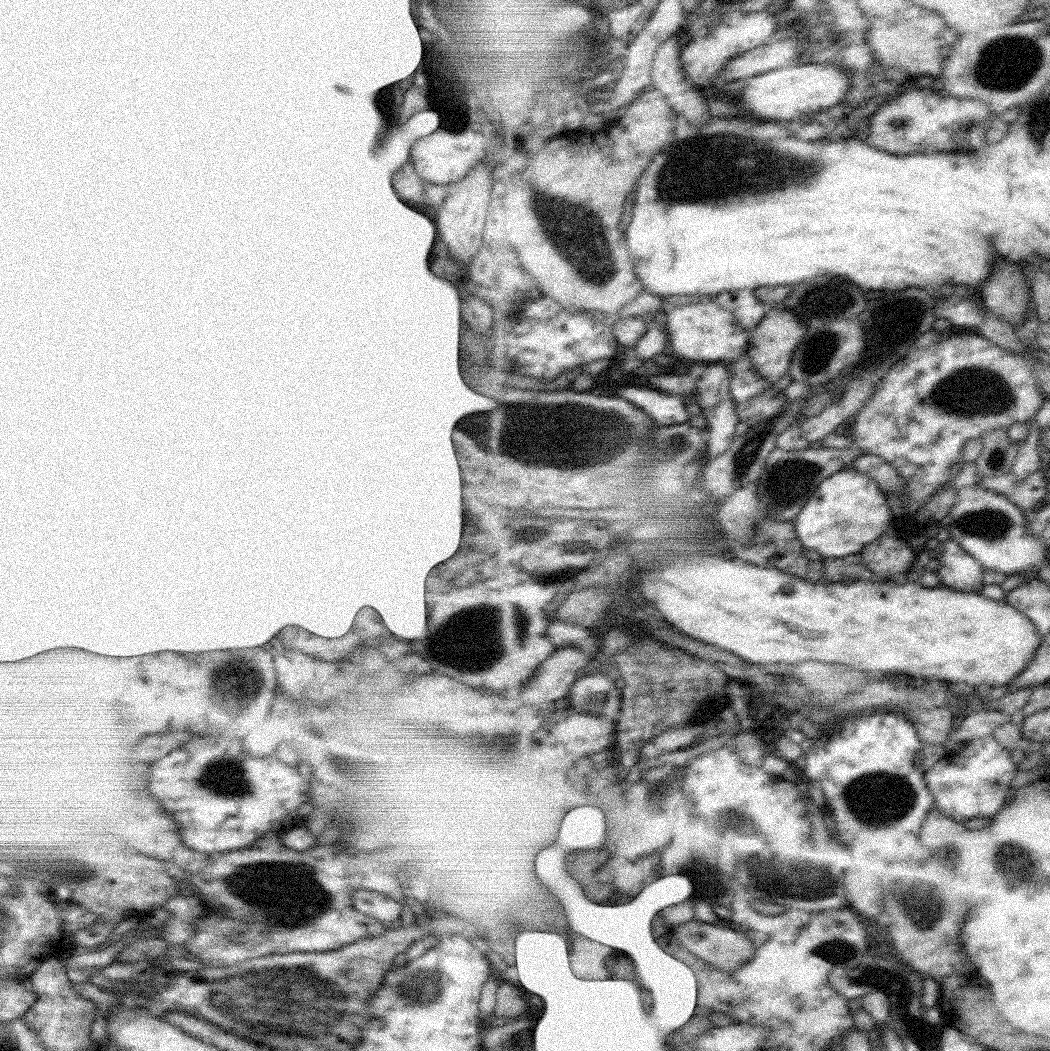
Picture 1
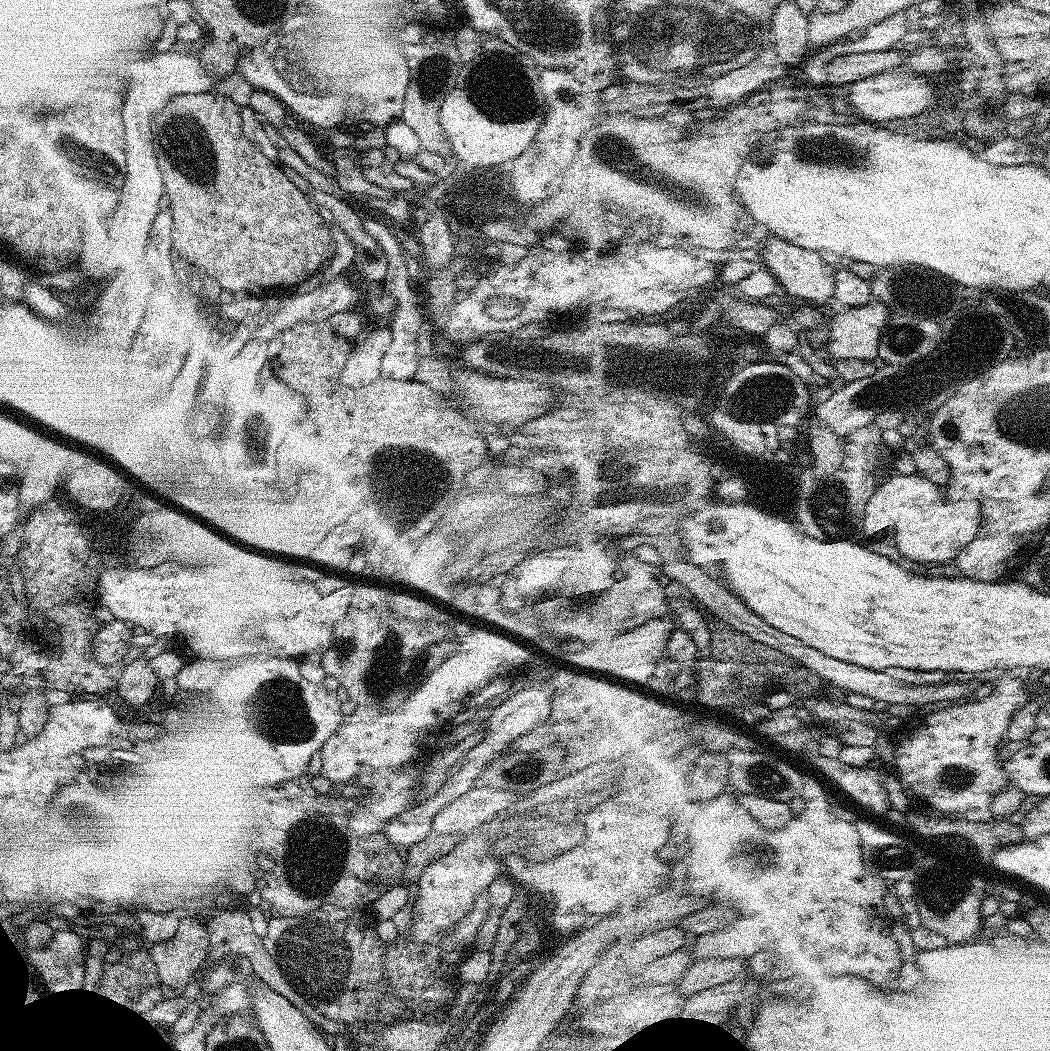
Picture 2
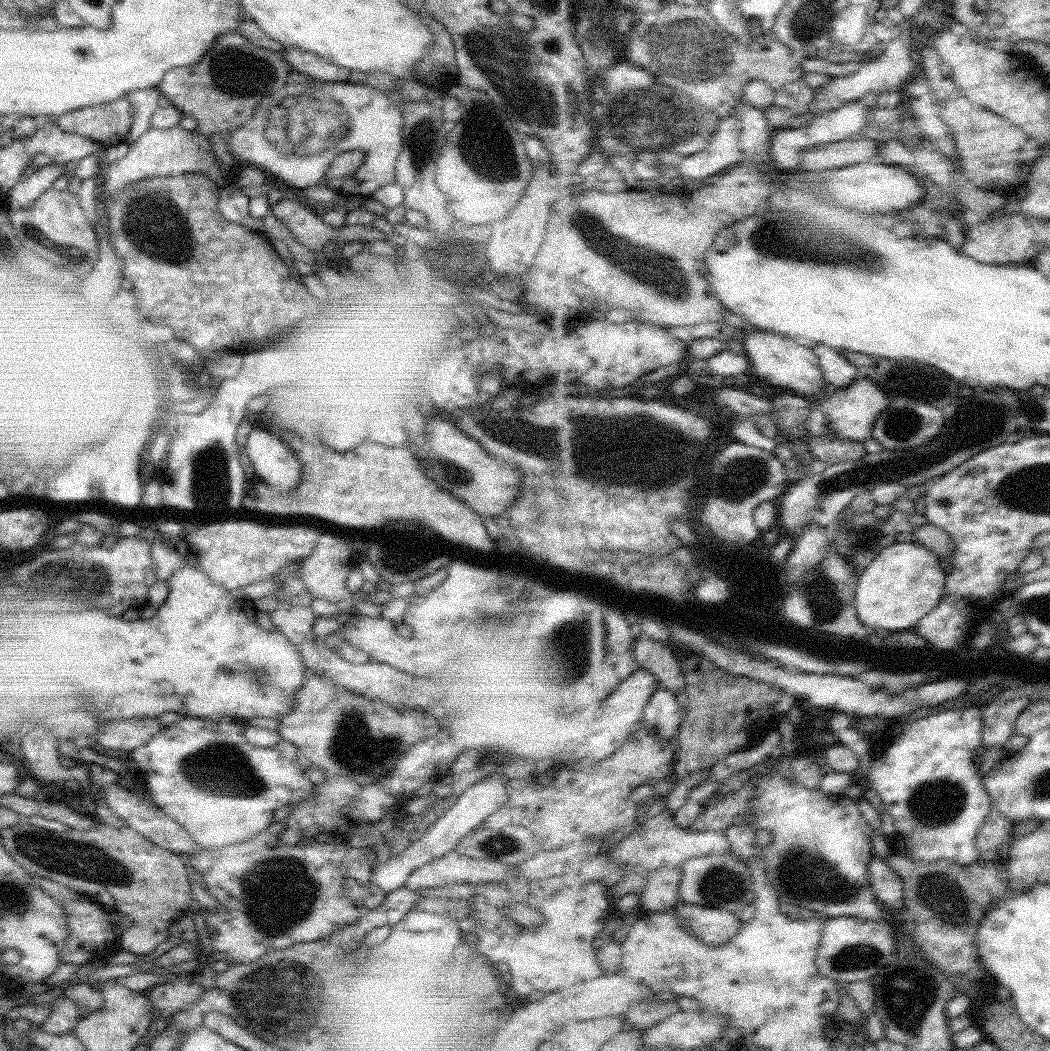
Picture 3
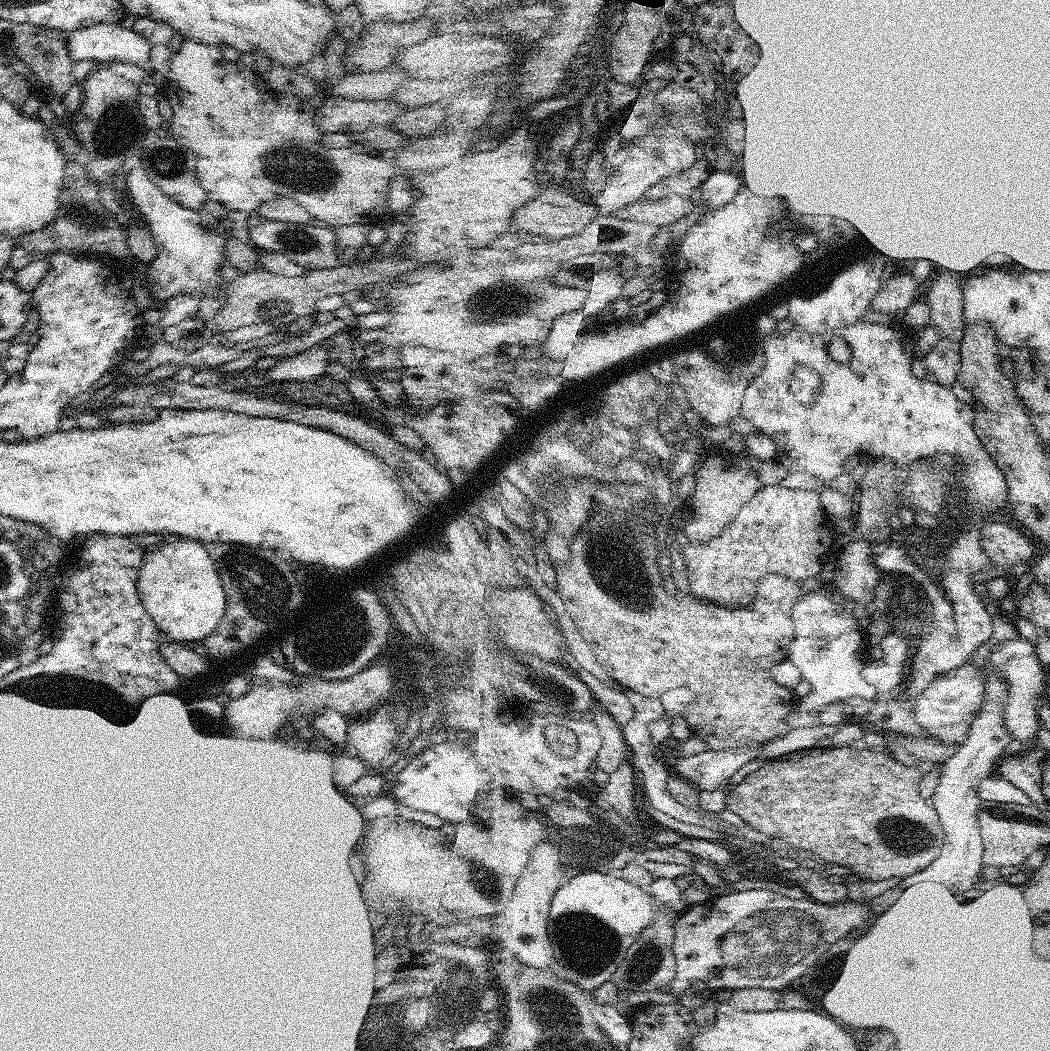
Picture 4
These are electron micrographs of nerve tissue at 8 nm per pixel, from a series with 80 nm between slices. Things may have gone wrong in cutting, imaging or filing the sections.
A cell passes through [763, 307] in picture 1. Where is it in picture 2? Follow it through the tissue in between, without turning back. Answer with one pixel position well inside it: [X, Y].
[853, 290]

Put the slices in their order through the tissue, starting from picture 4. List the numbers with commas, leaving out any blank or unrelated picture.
4, 2, 3, 1

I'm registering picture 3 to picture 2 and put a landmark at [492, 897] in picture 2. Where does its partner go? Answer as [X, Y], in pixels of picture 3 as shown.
[462, 950]

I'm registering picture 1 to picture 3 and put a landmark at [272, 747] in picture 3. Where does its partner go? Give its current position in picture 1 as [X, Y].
[271, 747]

